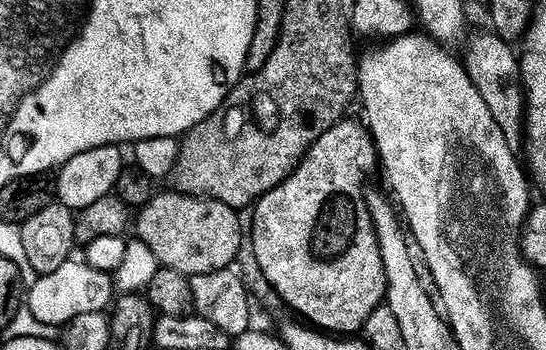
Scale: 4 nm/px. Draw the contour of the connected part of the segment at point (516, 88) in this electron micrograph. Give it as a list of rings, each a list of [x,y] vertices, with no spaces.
[[[485,30],[467,41],[464,66],[472,85],[476,85],[476,93],[480,93],[484,105],[488,105],[488,113],[492,113],[496,125],[500,125],[504,141],[508,141],[510,147],[517,148],[524,139],[526,118],[526,92],[522,90],[520,59],[507,40],[495,35],[493,30]]]

